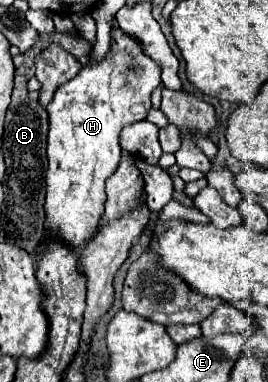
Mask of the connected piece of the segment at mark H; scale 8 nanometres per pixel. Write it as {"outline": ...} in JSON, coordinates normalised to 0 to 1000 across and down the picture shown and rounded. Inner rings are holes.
{"outline":[[[448,71],[410,81],[410,134],[381,160],[343,154],[343,134],[321,144],[321,165],[306,165],[284,202],[224,223],[201,243],[201,259],[172,280],[187,306],[179,343],[179,458],[172,458],[172,610],[209,615],[246,631],[261,647],[291,652],[313,626],[328,626],[328,605],[358,594],[373,563],[388,558],[388,474],[433,448],[448,427],[448,348],[463,332],[545,312],[560,291],[560,249],[582,228],[604,223],[604,175],[537,139],[537,113],[507,97],[463,86]]]}

